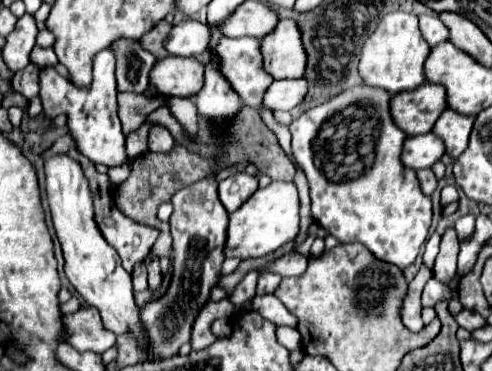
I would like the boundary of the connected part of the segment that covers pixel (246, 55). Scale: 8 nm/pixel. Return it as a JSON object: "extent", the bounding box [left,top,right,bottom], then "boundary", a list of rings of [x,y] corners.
{"extent":[218,37,300,169],"boundary":[[[240,37],[240,39],[222,39],[222,43],[218,45],[218,55],[222,55],[222,71],[226,71],[226,79],[230,79],[230,85],[234,87],[234,91],[238,91],[240,99],[244,101],[244,105],[248,107],[254,107],[260,117],[264,119],[264,123],[274,131],[274,135],[278,137],[282,149],[286,151],[286,155],[292,159],[292,163],[296,165],[296,169],[300,169],[300,165],[294,161],[292,157],[292,149],[290,149],[290,129],[288,125],[280,125],[274,117],[272,111],[264,109],[262,105],[262,99],[264,99],[264,93],[266,89],[270,87],[270,83],[274,81],[266,71],[264,71],[264,61],[262,61],[262,51],[260,51],[260,45],[262,41],[260,39],[254,39],[254,37]]]}

